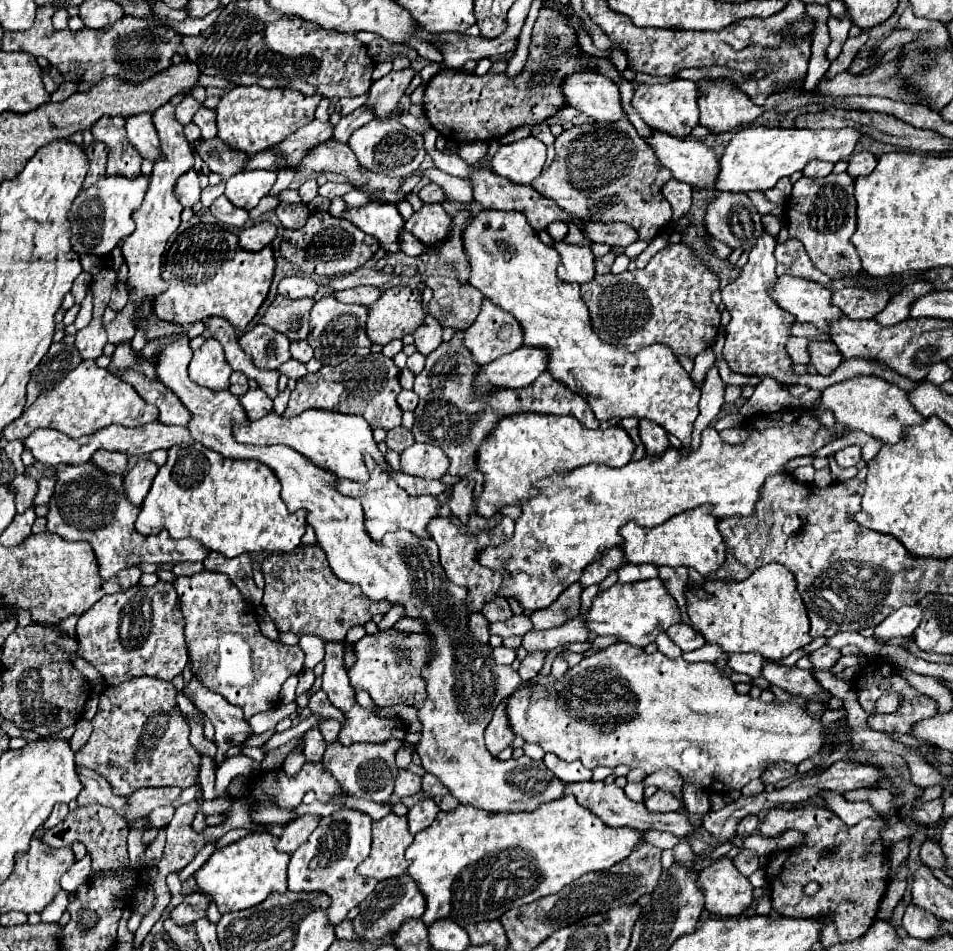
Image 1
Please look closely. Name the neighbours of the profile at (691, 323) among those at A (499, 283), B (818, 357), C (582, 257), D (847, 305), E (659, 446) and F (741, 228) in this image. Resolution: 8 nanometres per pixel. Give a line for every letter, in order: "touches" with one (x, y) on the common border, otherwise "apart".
A: touches (613, 344)
B: apart
C: touches (588, 281)
D: apart
E: apart
F: apart

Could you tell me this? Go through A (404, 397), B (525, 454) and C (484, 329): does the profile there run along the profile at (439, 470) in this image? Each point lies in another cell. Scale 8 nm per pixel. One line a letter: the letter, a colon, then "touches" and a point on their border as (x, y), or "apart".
A: apart
B: apart
C: apart

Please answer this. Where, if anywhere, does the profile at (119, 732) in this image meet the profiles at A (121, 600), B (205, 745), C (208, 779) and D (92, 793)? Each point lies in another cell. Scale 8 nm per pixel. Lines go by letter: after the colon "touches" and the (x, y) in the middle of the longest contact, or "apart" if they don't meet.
A: touches (139, 676)
B: touches (189, 736)
C: touches (198, 769)
D: touches (104, 778)

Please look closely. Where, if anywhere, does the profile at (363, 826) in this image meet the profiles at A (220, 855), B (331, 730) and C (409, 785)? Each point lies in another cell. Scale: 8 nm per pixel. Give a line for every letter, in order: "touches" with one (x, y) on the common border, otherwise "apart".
A: touches (287, 873)
B: apart
C: apart

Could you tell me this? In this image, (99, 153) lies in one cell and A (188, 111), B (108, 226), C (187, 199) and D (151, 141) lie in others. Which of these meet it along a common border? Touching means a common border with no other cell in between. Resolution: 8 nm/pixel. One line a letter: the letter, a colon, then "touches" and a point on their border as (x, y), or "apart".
A: apart
B: touches (94, 183)
C: apart
D: apart

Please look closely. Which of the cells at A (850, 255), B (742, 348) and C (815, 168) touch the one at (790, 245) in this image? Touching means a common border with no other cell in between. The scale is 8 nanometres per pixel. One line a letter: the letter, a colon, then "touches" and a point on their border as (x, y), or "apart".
A: touches (810, 258)
B: touches (775, 260)
C: apart

